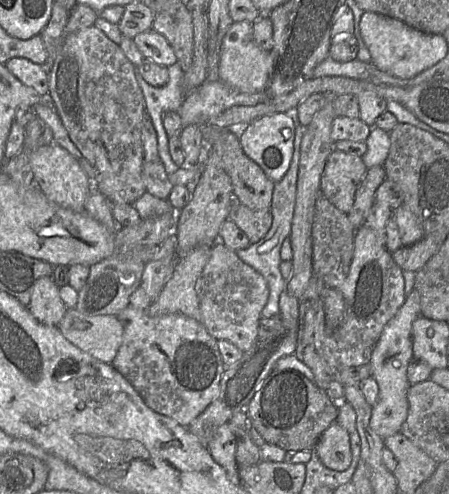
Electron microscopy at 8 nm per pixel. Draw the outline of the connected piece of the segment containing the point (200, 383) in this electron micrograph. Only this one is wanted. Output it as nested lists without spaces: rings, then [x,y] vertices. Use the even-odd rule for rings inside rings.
[[[128,305],[116,315],[123,326],[122,343],[111,363],[154,412],[167,416],[187,428],[215,399],[226,369],[213,338],[195,319],[181,314],[150,316],[145,310]]]

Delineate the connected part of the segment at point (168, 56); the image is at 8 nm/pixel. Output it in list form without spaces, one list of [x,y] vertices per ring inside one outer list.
[[[152,28],[138,33],[132,39],[139,52],[146,59],[150,59],[153,62],[166,67],[177,62],[171,44],[163,35]]]

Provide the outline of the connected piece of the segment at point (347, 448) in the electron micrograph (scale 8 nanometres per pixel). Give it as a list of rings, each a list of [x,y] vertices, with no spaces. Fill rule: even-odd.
[[[337,422],[320,437],[315,449],[321,462],[335,471],[345,471],[352,460],[350,434]]]

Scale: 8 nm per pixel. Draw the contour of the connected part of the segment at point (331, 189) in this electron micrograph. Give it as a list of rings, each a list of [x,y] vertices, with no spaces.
[[[334,149],[324,168],[321,191],[339,210],[348,214],[367,171],[362,157]]]

